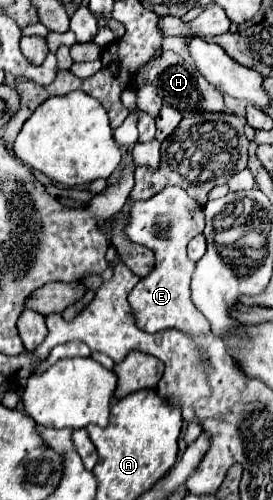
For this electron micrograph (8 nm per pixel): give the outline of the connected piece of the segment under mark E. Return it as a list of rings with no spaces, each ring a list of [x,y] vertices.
[[[167,187],[163,193],[147,201],[135,201],[131,211],[131,221],[127,225],[127,237],[133,243],[141,243],[155,253],[155,269],[143,277],[129,295],[129,303],[135,311],[137,325],[147,333],[157,333],[161,329],[177,329],[187,333],[191,339],[209,333],[207,319],[195,307],[191,299],[191,277],[195,271],[195,261],[187,257],[187,243],[195,237],[197,229],[203,229],[205,217],[203,207],[191,201],[187,193],[179,187]]]

